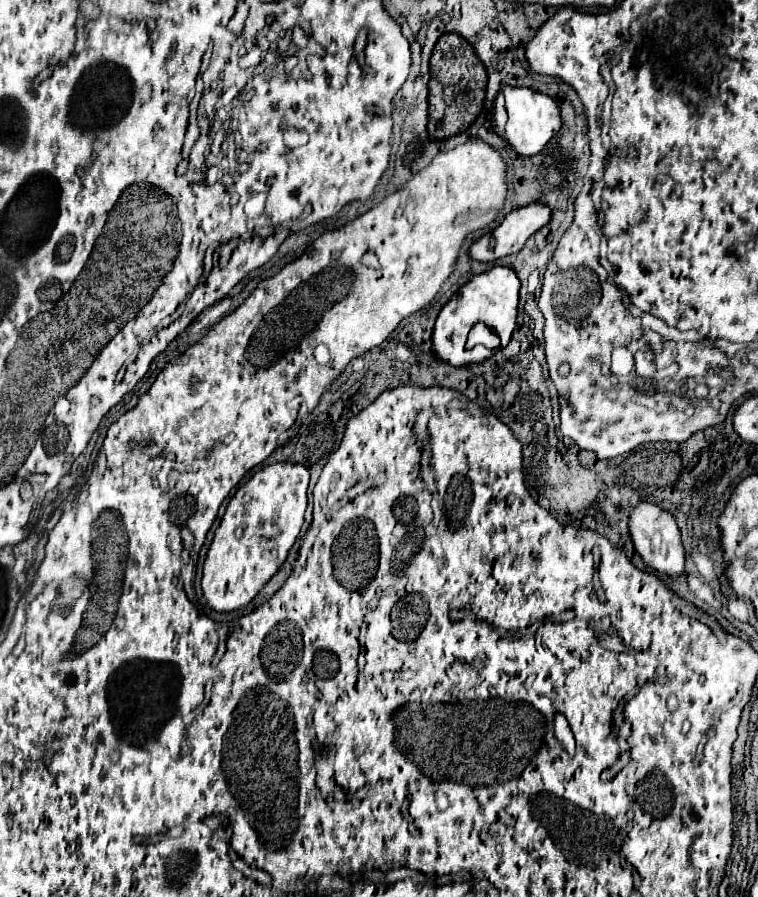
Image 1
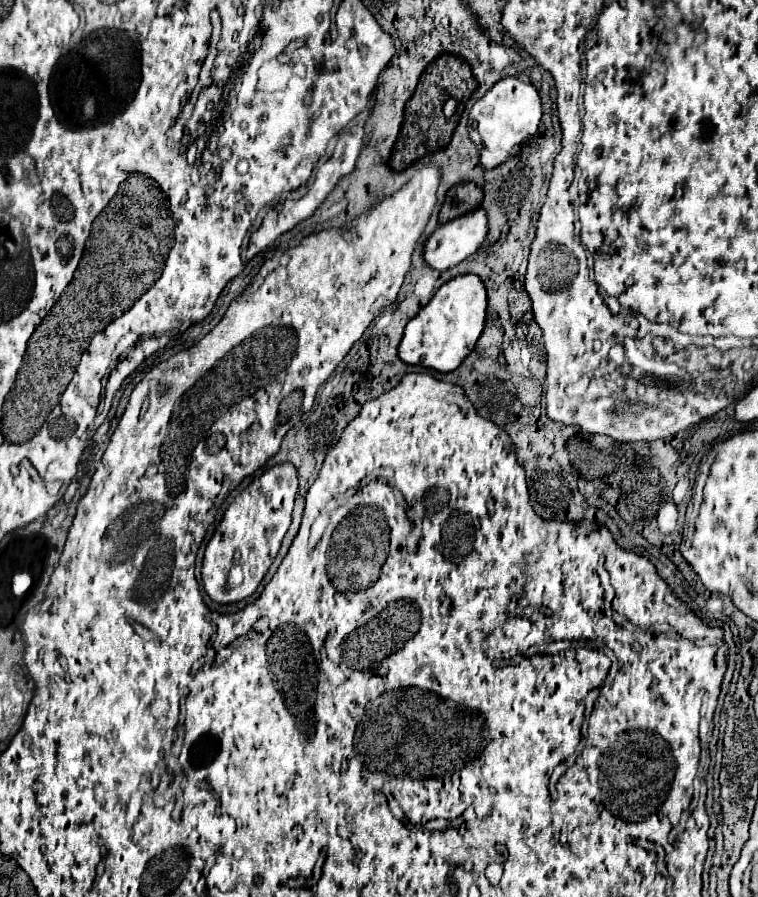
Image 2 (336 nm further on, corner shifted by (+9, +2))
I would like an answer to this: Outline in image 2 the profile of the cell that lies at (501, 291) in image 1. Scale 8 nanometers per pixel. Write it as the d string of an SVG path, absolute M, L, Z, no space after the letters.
M474 274L456 276L446 282L434 298L406 324L398 356L406 364L420 364L438 372L450 372L474 350L486 322L488 296L482 280Z

